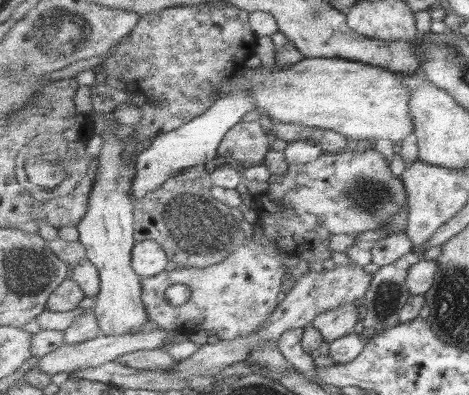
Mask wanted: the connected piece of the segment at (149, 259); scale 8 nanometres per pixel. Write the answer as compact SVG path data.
M155 240L137 241L133 248L133 267L141 277L158 276L166 270L169 256Z

